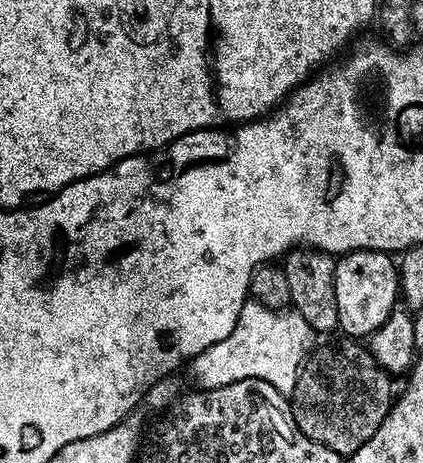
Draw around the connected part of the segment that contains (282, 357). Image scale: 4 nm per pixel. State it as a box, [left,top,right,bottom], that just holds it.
[192,300,314,396]

